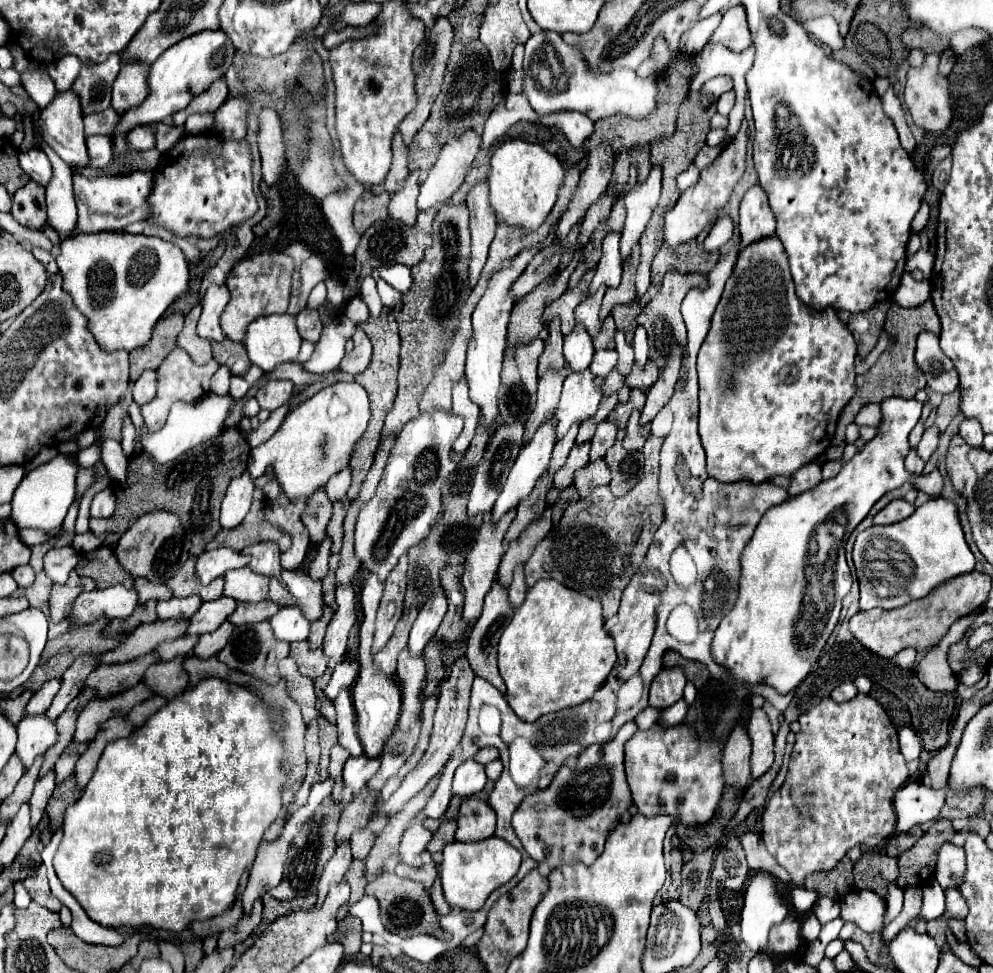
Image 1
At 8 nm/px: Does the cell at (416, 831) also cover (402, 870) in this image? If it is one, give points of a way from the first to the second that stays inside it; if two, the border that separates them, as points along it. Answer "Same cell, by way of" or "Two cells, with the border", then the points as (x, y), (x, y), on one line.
Two cells, with the border (404, 864), (408, 864), (408, 866), (414, 866)

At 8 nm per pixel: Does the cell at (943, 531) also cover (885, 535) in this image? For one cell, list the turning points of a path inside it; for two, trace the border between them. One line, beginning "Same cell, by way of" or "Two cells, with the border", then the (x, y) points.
Same cell, by way of (914, 535)

